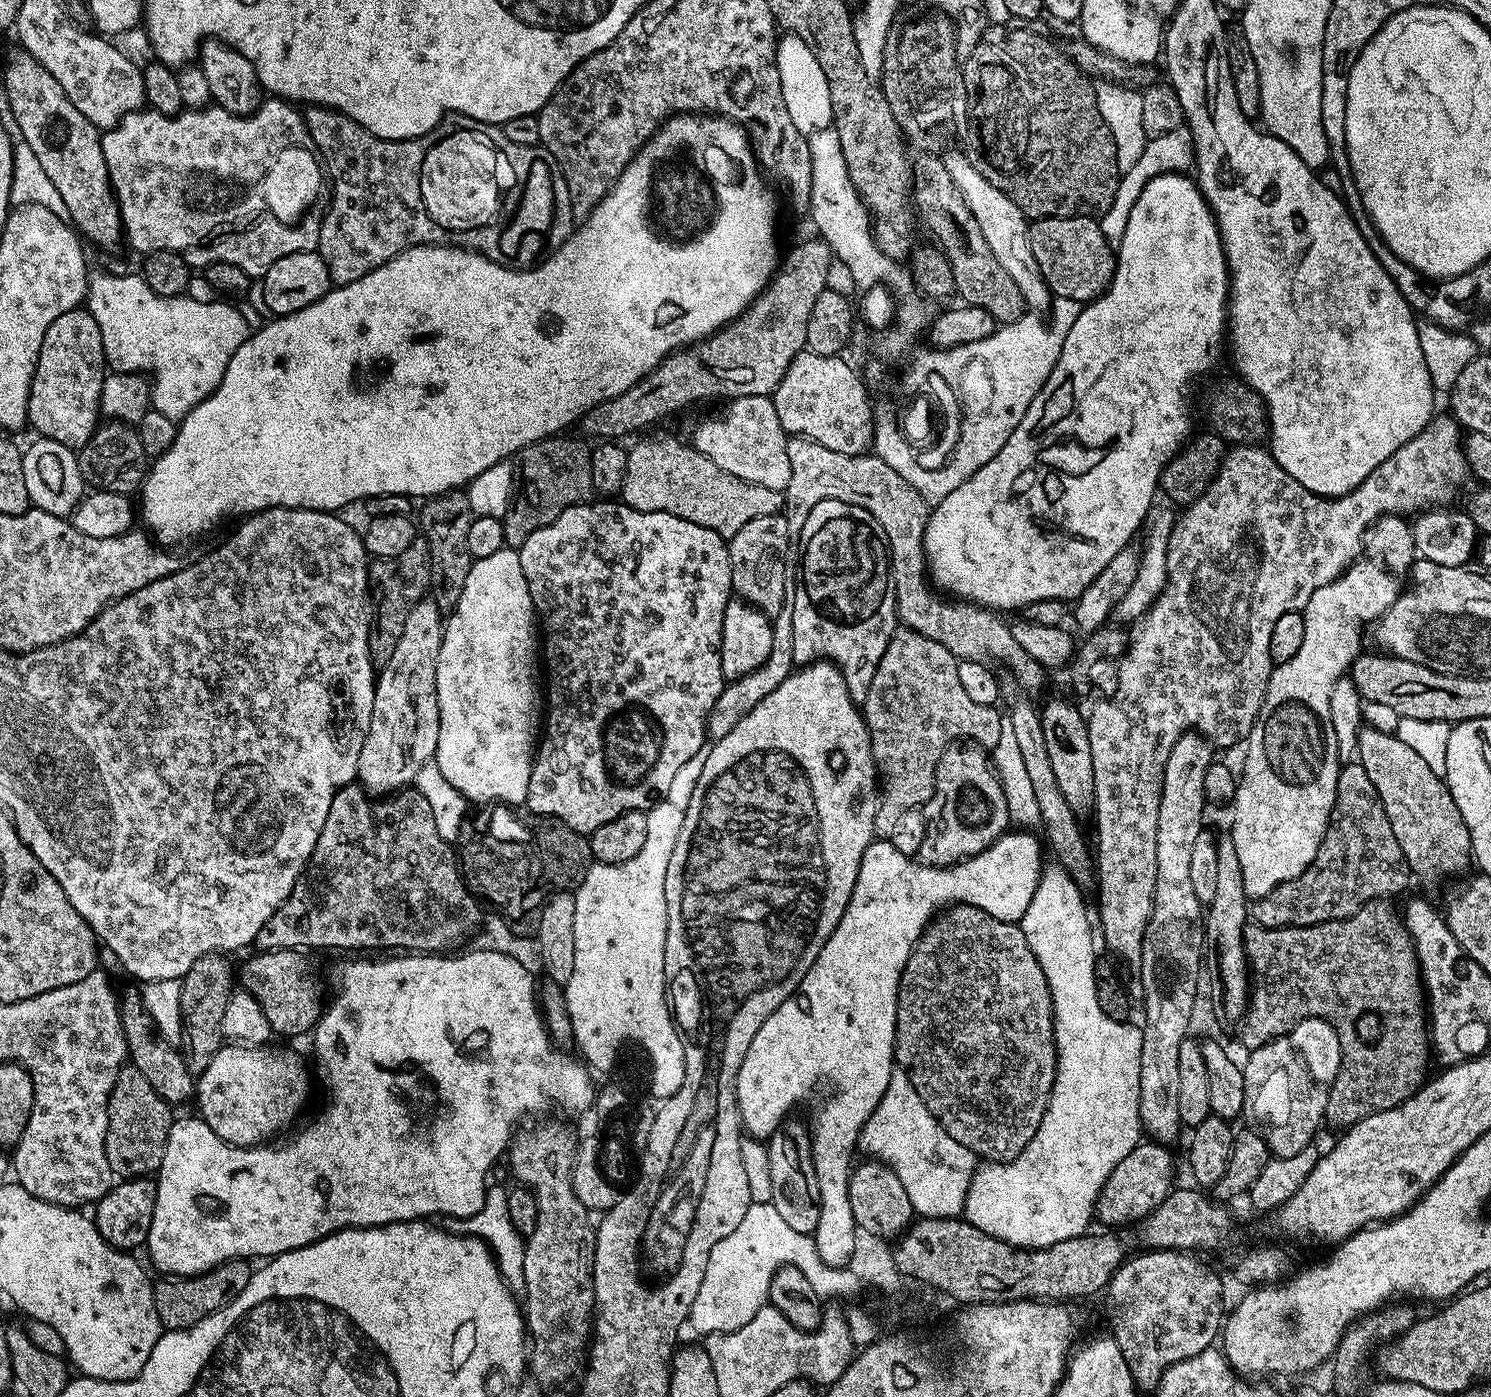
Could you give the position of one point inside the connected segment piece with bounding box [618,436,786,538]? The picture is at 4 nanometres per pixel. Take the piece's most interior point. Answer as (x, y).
(662, 475)

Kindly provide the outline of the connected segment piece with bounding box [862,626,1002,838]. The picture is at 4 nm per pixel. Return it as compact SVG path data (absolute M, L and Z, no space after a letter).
M900 626L890 638L886 654L882 654L882 662L878 662L878 670L874 670L874 682L870 682L870 694L866 694L862 711L878 777L878 803L874 818L877 837L891 838L898 821L907 812L927 804L936 789L938 762L957 738L967 738L990 750L998 742L998 734L1002 734L1001 709L974 702L974 698L966 694L966 686L962 686L958 678L960 663L954 654L950 654L950 650L946 650L946 646L942 646L942 642L934 642L934 638L918 634L918 630Z

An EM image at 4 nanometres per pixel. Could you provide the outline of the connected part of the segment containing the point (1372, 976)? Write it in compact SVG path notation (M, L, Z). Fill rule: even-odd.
M1373 898L1370 902L1364 903L1350 918L1345 920L1323 920L1320 924L1311 924L1310 926L1267 928L1255 922L1249 922L1244 925L1244 953L1248 959L1248 970L1250 973L1250 999L1246 1013L1248 1028L1241 1030L1240 1040L1245 1044L1245 1049L1261 1048L1263 1044L1268 1043L1270 1040L1279 1040L1287 1037L1294 1030L1294 1026L1306 1018L1329 1020L1334 1026L1334 1030L1338 1034L1338 1042L1342 1046L1342 1066L1338 1070L1338 1074L1332 1079L1330 1091L1328 1092L1328 1105L1324 1111L1324 1119L1329 1125L1332 1123L1334 1127L1340 1128L1339 1130L1347 1130L1370 1114L1378 1114L1382 1110L1398 1106L1403 1100L1410 1100L1420 1090L1421 1084L1425 1083L1426 1077L1429 1075L1430 1025L1426 1015L1426 993L1422 987L1420 968L1412 940L1409 938L1407 930L1405 930L1399 911L1397 908L1395 910L1391 904L1392 902L1389 899ZM1367 1012L1373 1012L1380 1019L1380 1033L1377 1034L1376 1041L1373 1044L1364 1044L1364 1040L1360 1037L1359 1032L1360 1019Z

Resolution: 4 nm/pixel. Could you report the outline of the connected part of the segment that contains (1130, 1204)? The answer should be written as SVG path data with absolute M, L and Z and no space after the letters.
M1141 1142L1136 1145L1122 1162L1118 1162L1116 1169L1110 1174L1110 1178L1102 1186L1100 1196L1096 1199L1096 1210L1094 1213L1101 1225L1116 1226L1112 1224L1132 1224L1144 1219L1151 1214L1166 1198L1166 1194L1174 1187L1172 1175L1176 1172L1176 1164L1172 1161L1169 1149L1159 1142Z

